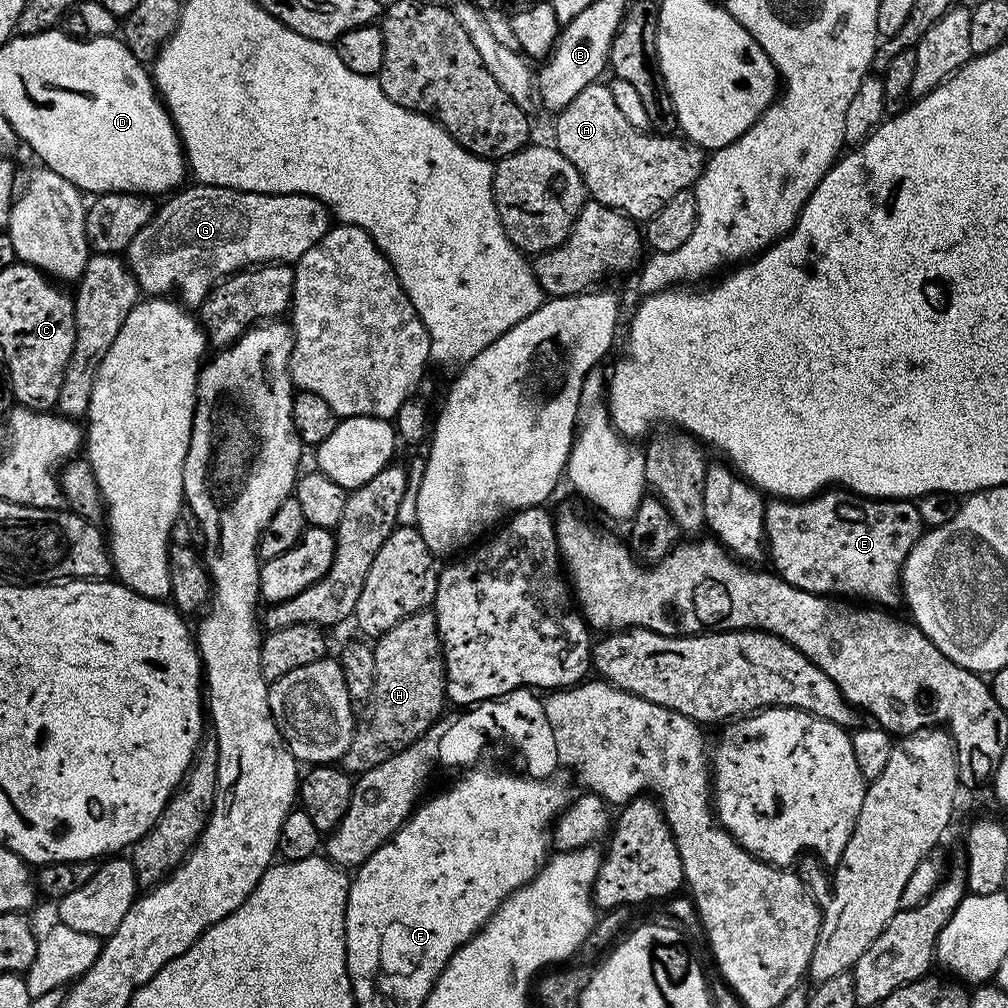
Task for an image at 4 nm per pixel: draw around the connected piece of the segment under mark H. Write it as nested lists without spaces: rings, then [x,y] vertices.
[[[431,610],[410,614],[398,626],[383,632],[375,641],[374,654],[374,690],[371,700],[367,701],[364,717],[355,721],[350,750],[344,756],[342,767],[349,774],[359,774],[386,762],[403,748],[419,740],[433,724],[441,719],[440,711],[446,705],[444,691],[444,651],[440,649],[440,635],[436,629],[436,613]]]

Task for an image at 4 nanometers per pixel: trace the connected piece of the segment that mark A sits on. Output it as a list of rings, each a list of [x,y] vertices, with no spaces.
[[[595,82],[555,117],[554,146],[582,174],[587,195],[616,208],[637,222],[647,222],[674,194],[689,191],[704,173],[705,149],[687,139],[675,140],[672,134],[656,134],[630,126],[614,103],[608,84]]]

